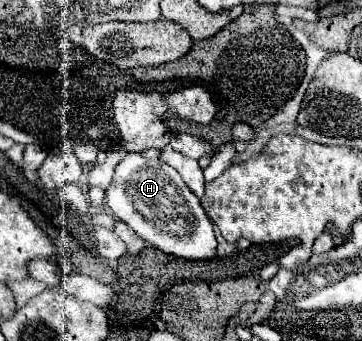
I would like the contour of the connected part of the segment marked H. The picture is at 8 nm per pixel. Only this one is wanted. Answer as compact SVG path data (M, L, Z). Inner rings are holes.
M128 152L122 162L118 162L114 178L110 188L106 190L106 204L110 210L116 214L118 220L122 220L126 226L130 226L150 248L174 256L174 258L184 258L184 260L194 260L194 262L208 262L216 258L216 236L210 218L206 216L198 196L186 186L182 176L168 166L162 160L148 160L138 152Z

